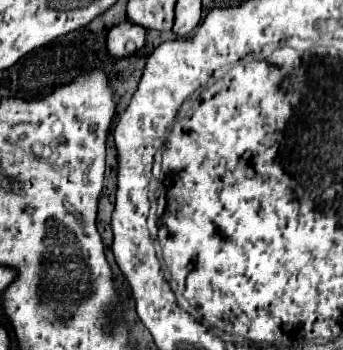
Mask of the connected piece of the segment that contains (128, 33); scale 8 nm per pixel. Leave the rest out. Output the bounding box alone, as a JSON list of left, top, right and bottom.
[108,22,146,58]

